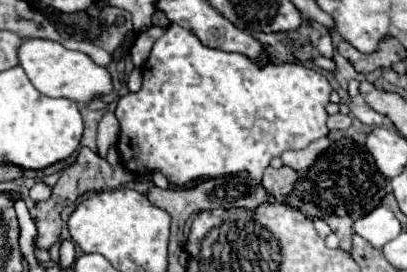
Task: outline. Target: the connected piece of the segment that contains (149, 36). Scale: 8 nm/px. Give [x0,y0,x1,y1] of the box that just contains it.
[130,27,166,67]

